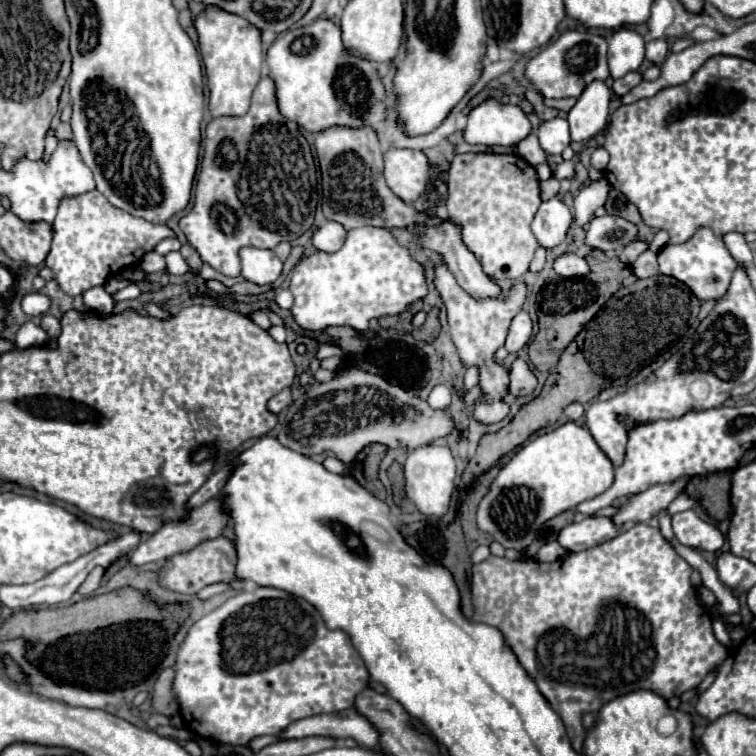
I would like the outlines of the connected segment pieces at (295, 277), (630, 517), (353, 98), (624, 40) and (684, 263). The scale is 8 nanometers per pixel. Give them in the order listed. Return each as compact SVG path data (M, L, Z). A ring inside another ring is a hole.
M360 226L348 230L344 246L334 252L314 252L304 256L290 272L290 292L294 306L290 308L296 324L304 330L326 330L330 326L352 326L356 330L368 330L368 322L380 316L398 316L412 302L426 298L428 284L424 278L424 266L412 258L406 246L400 246L388 228Z
M682 476L670 484L654 484L636 496L628 496L628 500L622 500L618 514L612 516L614 524L622 526L626 522L648 522L660 510L668 508L674 498L678 498L690 480L692 476Z
M314 20L308 26L288 30L268 48L266 64L268 64L268 76L276 84L276 100L280 114L286 116L288 120L298 122L302 128L310 132L320 132L336 124L344 124L350 128L360 128L368 124L372 128L378 128L386 118L384 86L380 82L374 64L364 58L348 54L340 40L340 28L330 20Z
M628 28L614 32L608 44L610 76L620 78L632 70L638 70L644 60L644 38Z
M700 228L692 240L684 244L668 244L658 252L658 264L660 264L660 274L672 276L680 282L684 282L700 300L718 300L724 296L728 290L732 272L736 270L736 262L730 256L730 252L724 248L722 238L714 236L710 228Z

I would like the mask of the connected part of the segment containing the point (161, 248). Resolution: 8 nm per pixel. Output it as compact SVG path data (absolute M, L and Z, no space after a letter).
M166 238L166 240L162 240L162 242L156 246L156 252L162 254L162 256L166 256L168 252L172 252L172 250L180 250L180 248L182 248L182 244L180 244L178 238Z

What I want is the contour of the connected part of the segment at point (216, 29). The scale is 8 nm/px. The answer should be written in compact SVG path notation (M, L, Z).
M204 8L204 12L196 18L194 26L198 32L198 46L208 76L208 108L212 118L244 116L250 106L252 90L260 82L260 68L264 56L260 30L252 28L252 24L248 24L248 20L240 16L220 12L220 8Z

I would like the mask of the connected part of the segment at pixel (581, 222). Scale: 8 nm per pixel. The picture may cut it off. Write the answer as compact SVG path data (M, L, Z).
M602 178L598 182L590 182L578 192L578 196L574 198L574 224L576 226L584 228L590 222L596 208L604 206L608 190L610 190L610 184Z

